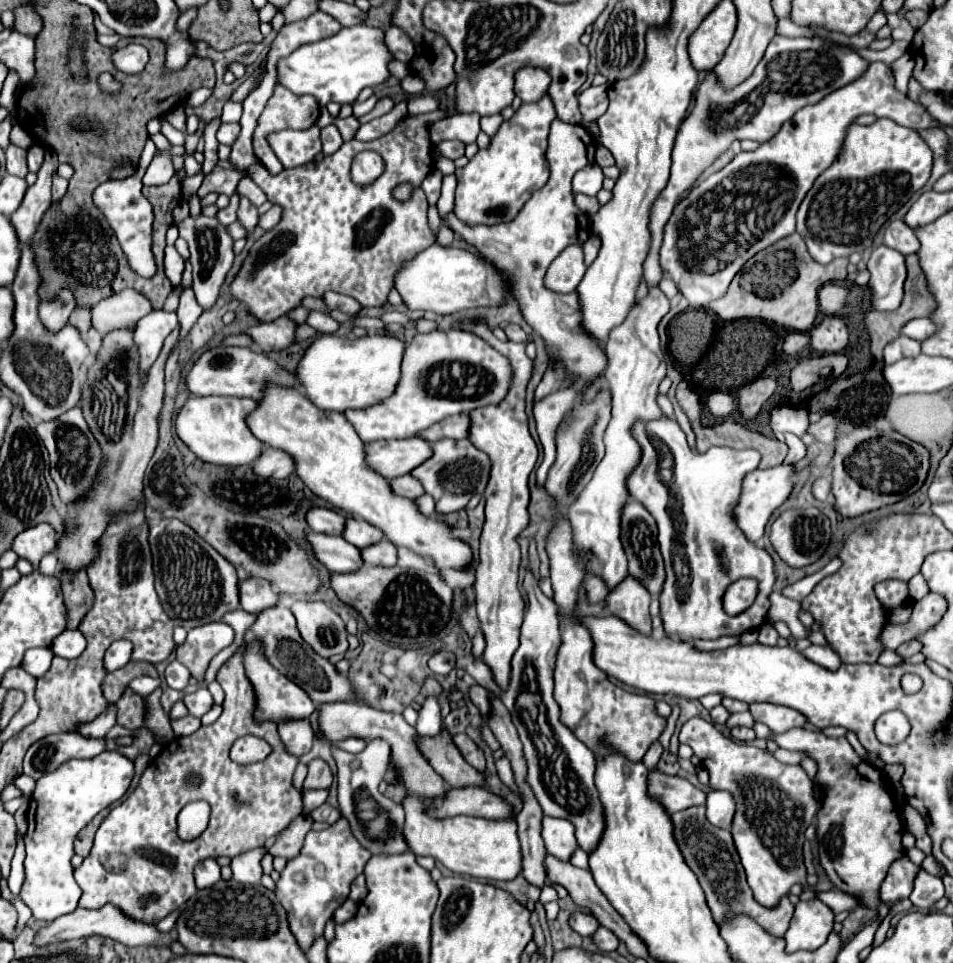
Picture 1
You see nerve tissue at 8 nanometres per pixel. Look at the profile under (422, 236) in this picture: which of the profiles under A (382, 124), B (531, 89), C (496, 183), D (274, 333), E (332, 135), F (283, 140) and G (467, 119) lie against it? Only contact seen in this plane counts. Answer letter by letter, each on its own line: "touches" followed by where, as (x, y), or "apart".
A: touches (383, 134)
B: apart
C: apart
D: touches (272, 320)
E: touches (335, 150)
F: touches (298, 166)
G: touches (429, 129)

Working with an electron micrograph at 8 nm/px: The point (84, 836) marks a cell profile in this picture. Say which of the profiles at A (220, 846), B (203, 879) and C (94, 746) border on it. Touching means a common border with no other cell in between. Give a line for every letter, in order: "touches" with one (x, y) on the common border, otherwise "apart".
A: touches (98, 827)
B: apart
C: apart

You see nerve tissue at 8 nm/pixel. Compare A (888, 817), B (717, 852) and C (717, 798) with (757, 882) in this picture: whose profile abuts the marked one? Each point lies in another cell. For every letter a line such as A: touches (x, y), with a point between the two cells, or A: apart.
A: touches (816, 811)
B: touches (746, 877)
C: touches (733, 804)

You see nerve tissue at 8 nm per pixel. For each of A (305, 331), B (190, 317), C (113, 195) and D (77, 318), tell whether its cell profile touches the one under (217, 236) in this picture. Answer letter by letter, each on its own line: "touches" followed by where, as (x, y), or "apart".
A: apart
B: touches (196, 299)
C: apart
D: apart

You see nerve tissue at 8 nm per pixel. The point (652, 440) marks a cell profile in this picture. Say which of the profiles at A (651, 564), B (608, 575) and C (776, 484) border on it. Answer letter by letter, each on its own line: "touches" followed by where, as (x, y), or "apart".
A: touches (657, 540)
B: touches (640, 449)
C: touches (736, 504)

